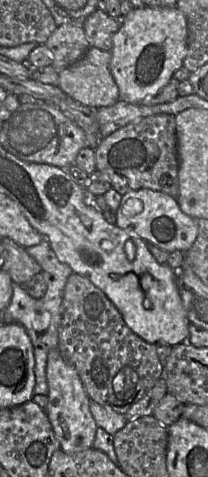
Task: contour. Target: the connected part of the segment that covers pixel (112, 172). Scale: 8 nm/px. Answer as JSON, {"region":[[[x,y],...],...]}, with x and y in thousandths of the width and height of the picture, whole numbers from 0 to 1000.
{"region":[[[755,239],[635,256],[490,291],[457,312],[462,354],[519,373],[582,409],[663,396],[731,396],[851,415],[861,331],[841,243]]]}

